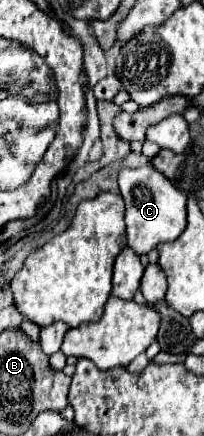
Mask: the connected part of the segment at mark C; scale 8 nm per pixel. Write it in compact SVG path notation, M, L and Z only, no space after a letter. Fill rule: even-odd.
M151 165L139 169L121 169L119 171L119 191L125 201L125 223L129 247L137 253L149 253L161 243L171 243L177 239L187 225L187 197L173 187L163 173L155 171Z

